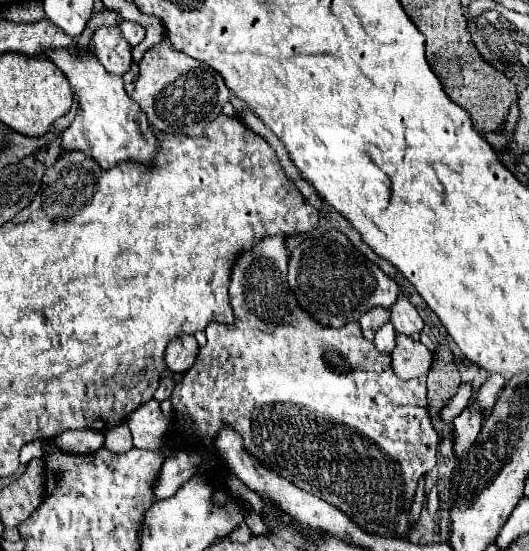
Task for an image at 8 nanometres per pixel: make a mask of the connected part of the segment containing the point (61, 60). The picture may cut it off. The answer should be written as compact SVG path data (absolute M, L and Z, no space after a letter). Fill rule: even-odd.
M70 45L64 49L46 49L46 57L66 75L74 97L78 97L80 115L62 131L64 149L82 149L98 159L102 167L116 165L120 161L152 161L156 153L156 137L150 131L150 123L142 109L124 91L122 77L108 73L98 61L94 47L78 49Z

